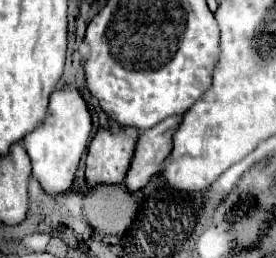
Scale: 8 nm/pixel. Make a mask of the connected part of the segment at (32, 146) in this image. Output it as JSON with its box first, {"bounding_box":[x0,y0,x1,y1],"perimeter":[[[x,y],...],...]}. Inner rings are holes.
{"bounding_box":[22,85,92,197],"perimeter":[[[66,85],[54,91],[50,97],[46,119],[42,121],[42,125],[38,125],[36,131],[26,135],[22,141],[32,161],[32,173],[48,195],[58,197],[70,189],[80,157],[90,141],[90,131],[92,131],[92,115],[82,97],[82,91],[76,85]]]}

